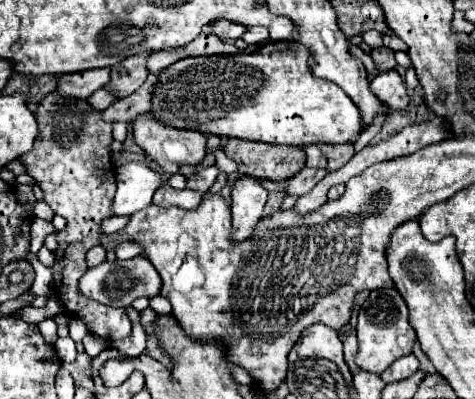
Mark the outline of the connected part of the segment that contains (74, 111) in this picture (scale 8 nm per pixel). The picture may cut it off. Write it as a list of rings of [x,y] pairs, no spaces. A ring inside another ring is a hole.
[[[50,93],[38,105],[36,111],[40,133],[34,141],[34,149],[20,157],[28,173],[38,181],[44,191],[44,201],[54,213],[68,219],[64,231],[56,233],[58,247],[54,251],[52,265],[52,289],[64,301],[68,315],[84,321],[90,333],[104,337],[108,341],[118,341],[130,335],[132,323],[124,308],[106,307],[92,301],[78,291],[78,281],[86,273],[86,253],[100,245],[100,225],[104,219],[112,217],[112,199],[116,193],[114,165],[110,163],[108,145],[112,139],[112,123],[102,121],[100,113],[94,111],[88,101],[60,99],[58,93]]]

